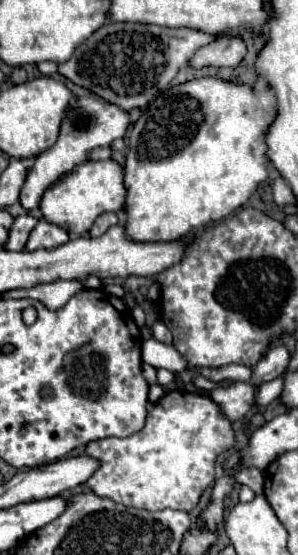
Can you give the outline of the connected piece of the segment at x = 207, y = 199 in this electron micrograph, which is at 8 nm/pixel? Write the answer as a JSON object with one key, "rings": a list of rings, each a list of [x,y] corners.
{"rings":[[[199,78],[169,88],[141,114],[129,134],[125,158],[125,234],[133,242],[175,242],[193,230],[223,220],[243,206],[259,182],[267,178],[265,124],[271,90],[259,96],[247,86],[233,86],[217,78]]]}

